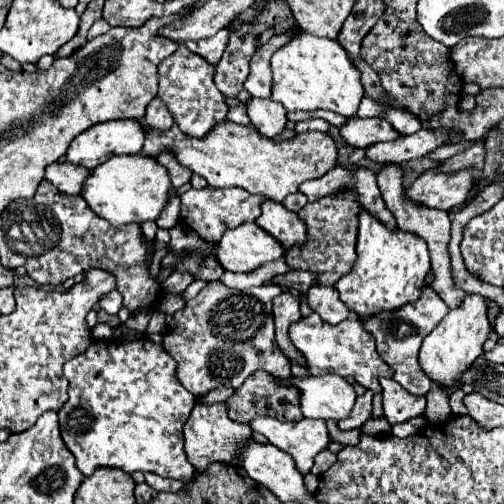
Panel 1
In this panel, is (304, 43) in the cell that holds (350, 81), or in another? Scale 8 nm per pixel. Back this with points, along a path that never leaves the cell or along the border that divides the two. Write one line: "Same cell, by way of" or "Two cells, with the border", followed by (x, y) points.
Same cell, by way of (350, 75), (329, 59)

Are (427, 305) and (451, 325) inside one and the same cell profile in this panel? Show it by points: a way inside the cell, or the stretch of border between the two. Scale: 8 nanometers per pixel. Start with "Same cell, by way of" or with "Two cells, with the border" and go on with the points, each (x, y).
Two cells, with the border (434, 386), (430, 378), (420, 368), (418, 356), (424, 338), (440, 324), (451, 309)

